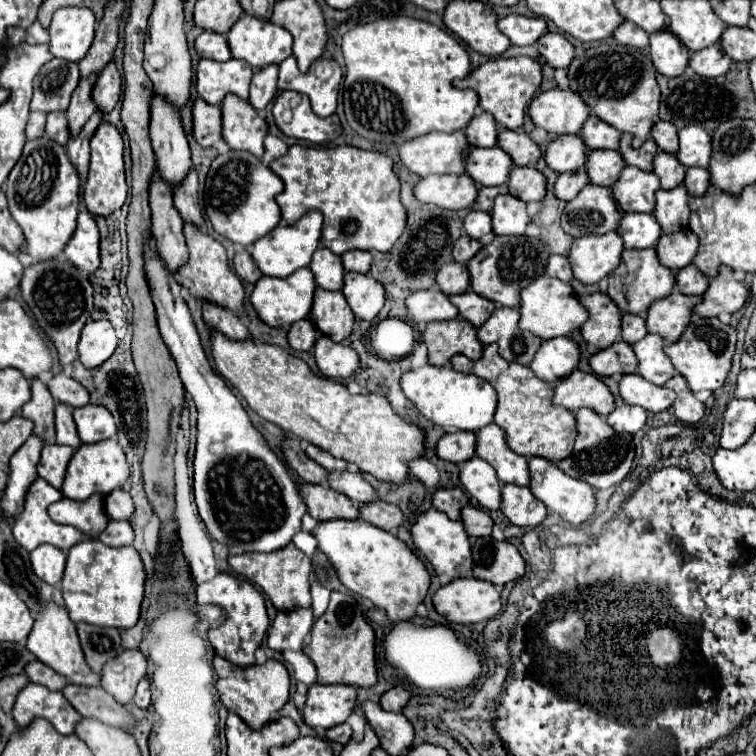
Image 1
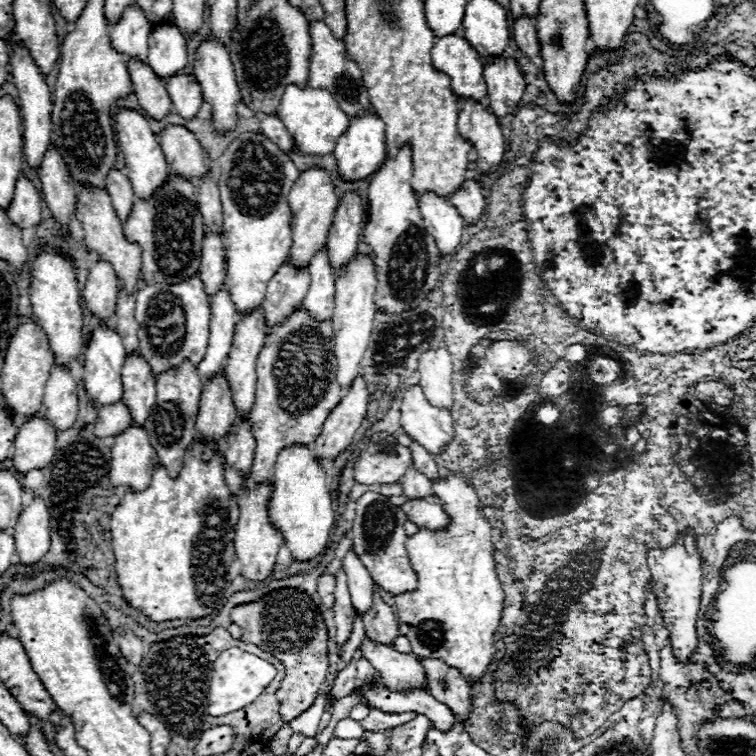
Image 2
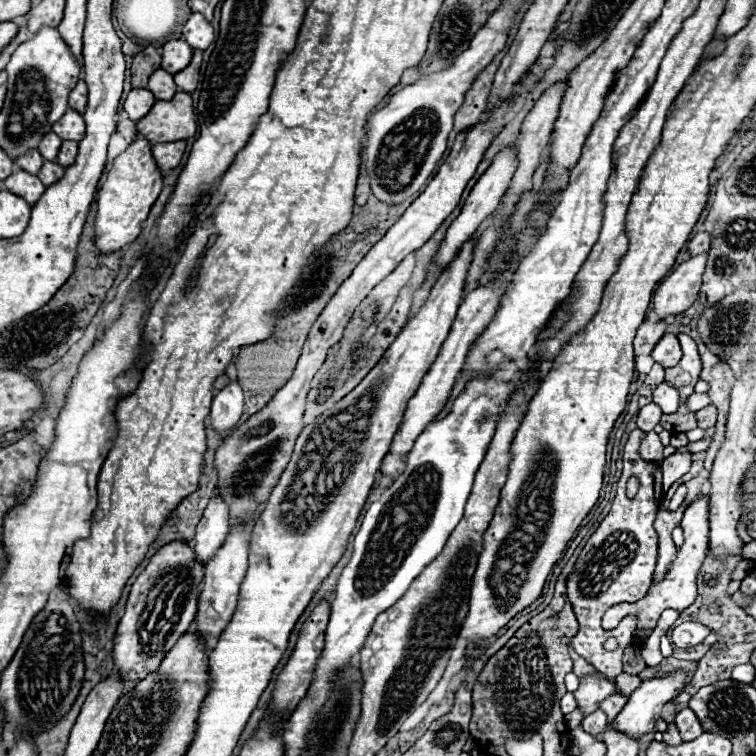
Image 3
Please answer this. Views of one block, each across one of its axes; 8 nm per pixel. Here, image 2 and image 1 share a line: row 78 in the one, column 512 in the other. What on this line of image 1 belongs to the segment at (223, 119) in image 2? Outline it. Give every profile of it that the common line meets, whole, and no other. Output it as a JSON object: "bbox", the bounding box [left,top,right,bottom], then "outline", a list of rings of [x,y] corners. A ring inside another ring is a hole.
{"bbox":[492,194,530,236],"outline":[[[502,194],[494,200],[492,208],[492,232],[496,236],[522,236],[530,218],[526,204],[510,194]]]}

